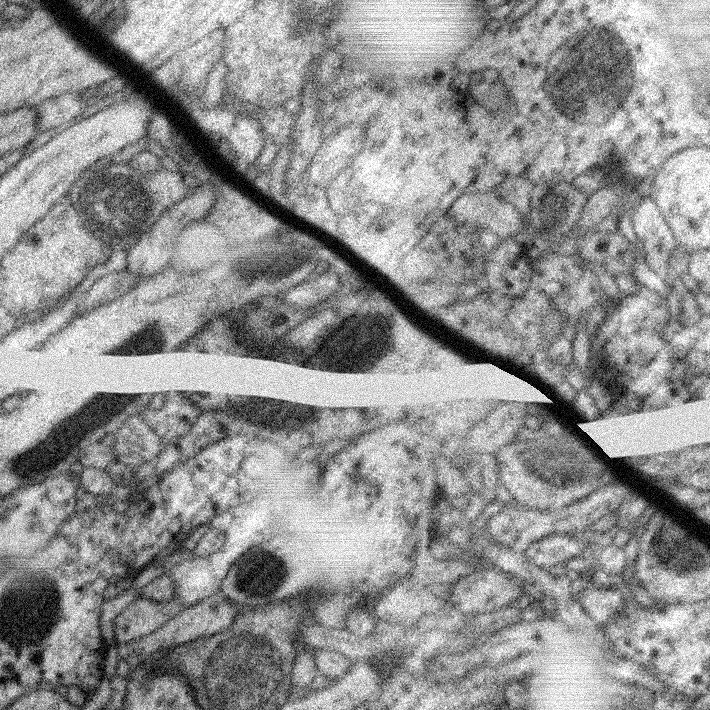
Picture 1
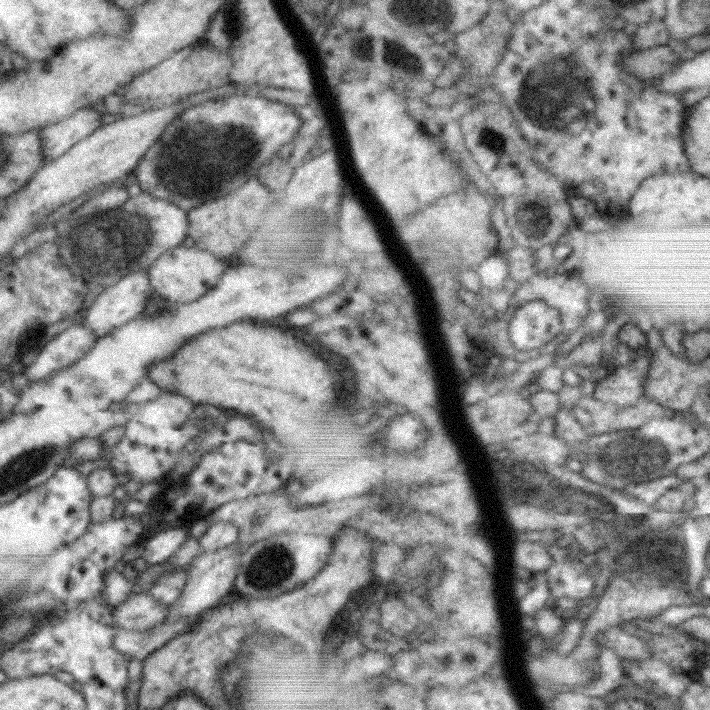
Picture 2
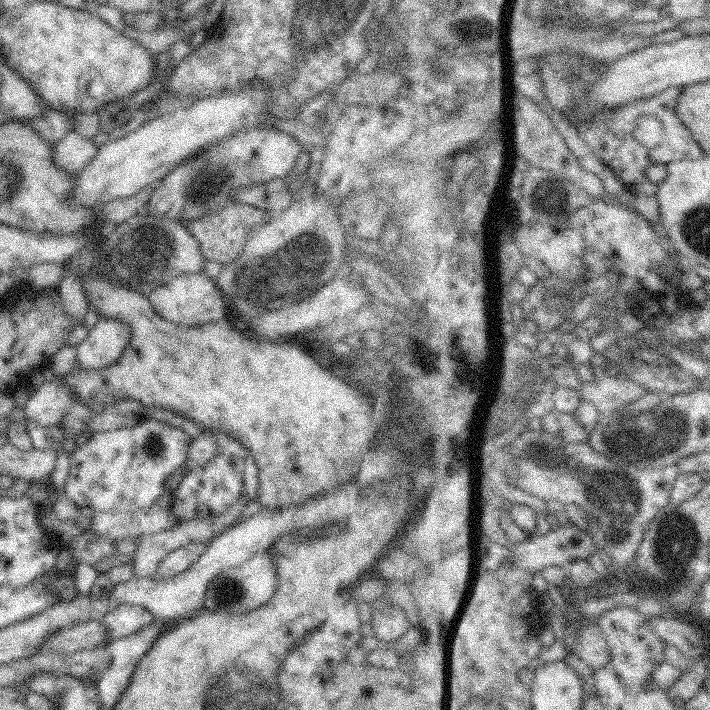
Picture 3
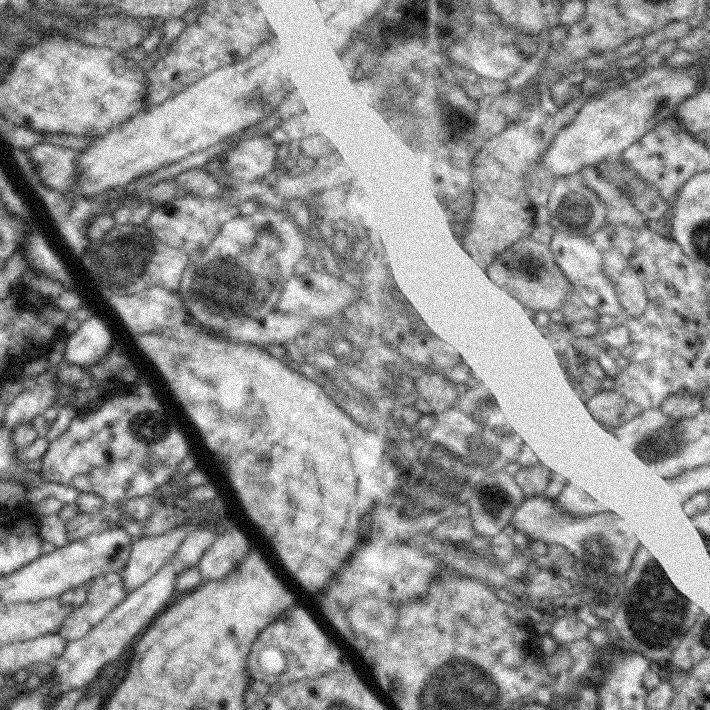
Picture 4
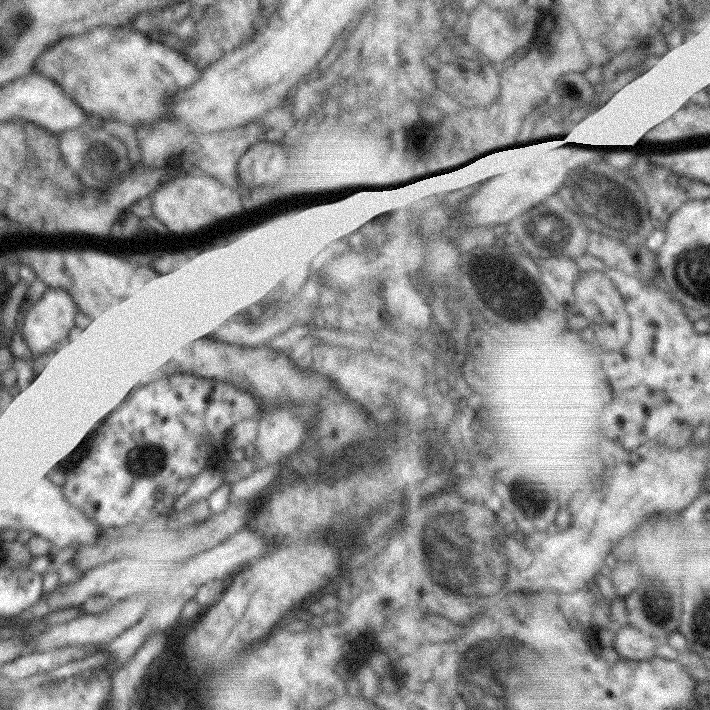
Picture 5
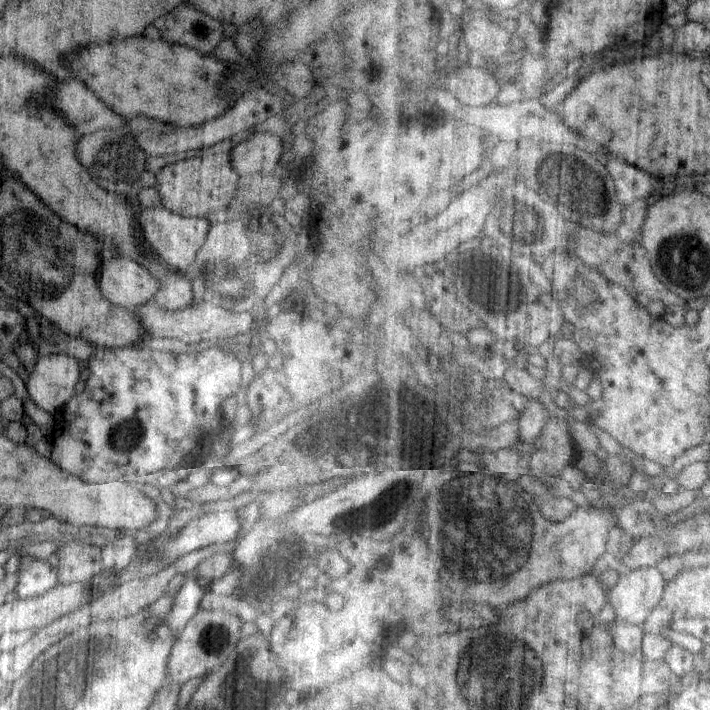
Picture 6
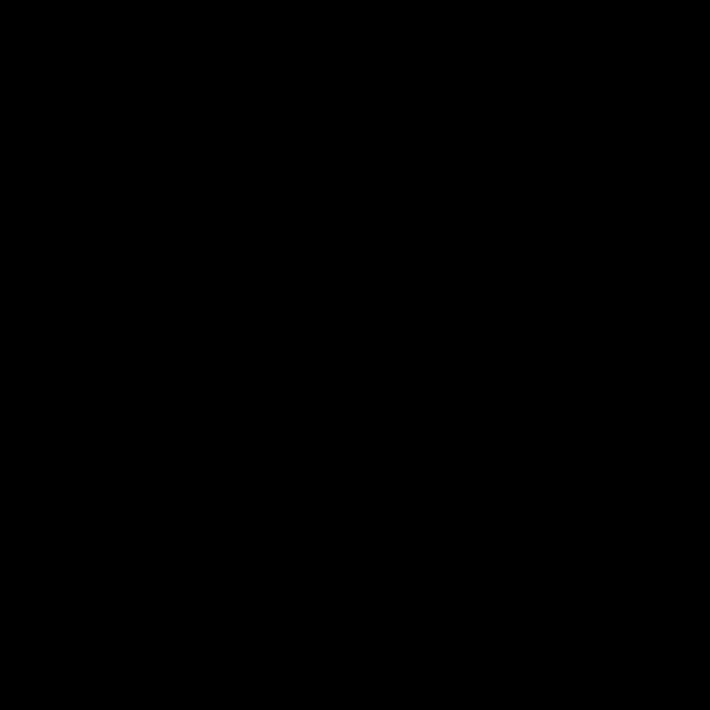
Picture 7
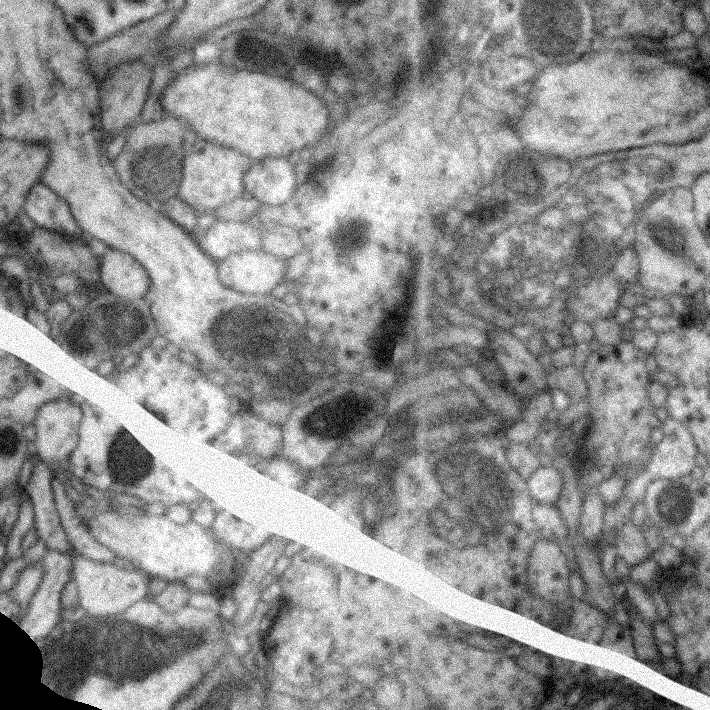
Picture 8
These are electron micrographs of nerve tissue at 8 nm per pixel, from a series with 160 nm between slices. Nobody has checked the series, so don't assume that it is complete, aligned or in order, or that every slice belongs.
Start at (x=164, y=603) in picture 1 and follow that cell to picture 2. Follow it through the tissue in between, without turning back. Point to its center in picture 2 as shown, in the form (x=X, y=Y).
(x=141, y=613)

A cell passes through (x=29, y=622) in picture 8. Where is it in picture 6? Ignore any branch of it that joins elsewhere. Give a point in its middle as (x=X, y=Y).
(x=79, y=562)

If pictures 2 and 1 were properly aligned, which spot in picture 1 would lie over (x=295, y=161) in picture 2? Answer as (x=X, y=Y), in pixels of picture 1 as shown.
(x=271, y=176)

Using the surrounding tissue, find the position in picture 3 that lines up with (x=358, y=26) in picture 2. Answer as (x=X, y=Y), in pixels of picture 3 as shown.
(x=399, y=38)

